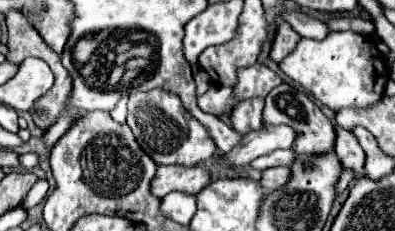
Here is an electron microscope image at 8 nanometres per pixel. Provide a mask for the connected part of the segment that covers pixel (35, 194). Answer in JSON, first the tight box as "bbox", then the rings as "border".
{"bbox":[22,179,48,209],"border":[[[44,179],[44,185],[38,183],[38,185],[34,185],[34,187],[30,189],[30,193],[26,195],[22,207],[24,207],[24,209],[32,209],[34,205],[38,205],[38,203],[46,197],[46,193],[48,193],[48,181]]]}

